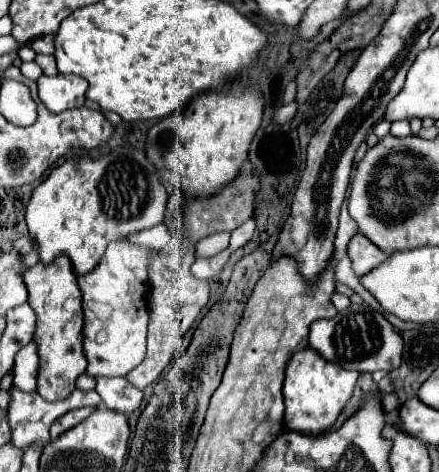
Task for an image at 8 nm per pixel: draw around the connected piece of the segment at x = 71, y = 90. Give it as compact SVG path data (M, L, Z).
M41 76L37 80L41 102L55 114L69 108L81 108L85 104L87 80L77 76Z

